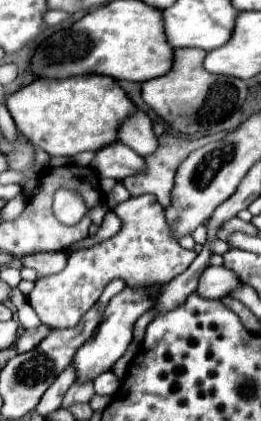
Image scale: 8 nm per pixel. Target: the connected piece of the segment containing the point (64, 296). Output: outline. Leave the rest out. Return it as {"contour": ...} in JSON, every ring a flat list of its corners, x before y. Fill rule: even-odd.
{"contour":[[141,194,141,196,135,196,135,198,129,198,121,204,115,206,113,210,123,226,121,230,105,240,103,244,97,244,89,250,77,250,77,252,71,252,67,256,67,266,65,270,61,270,59,274,53,274,53,276,47,276,47,278,39,278,35,282,35,288,33,292,29,294,29,304,33,306,33,310,37,312,37,316,41,318,43,324,51,326,51,328,73,328,79,324,79,320,85,316,85,312,99,300,103,288,115,280,115,278,121,278,129,288,133,290,139,290,139,288,145,288,145,286,153,286,153,284,167,284,171,282,175,276,179,276,183,270,189,268,189,264,195,260,195,252,191,250,183,250,177,240,169,234,171,228,165,220,165,208,159,206,157,198,153,194]]}

